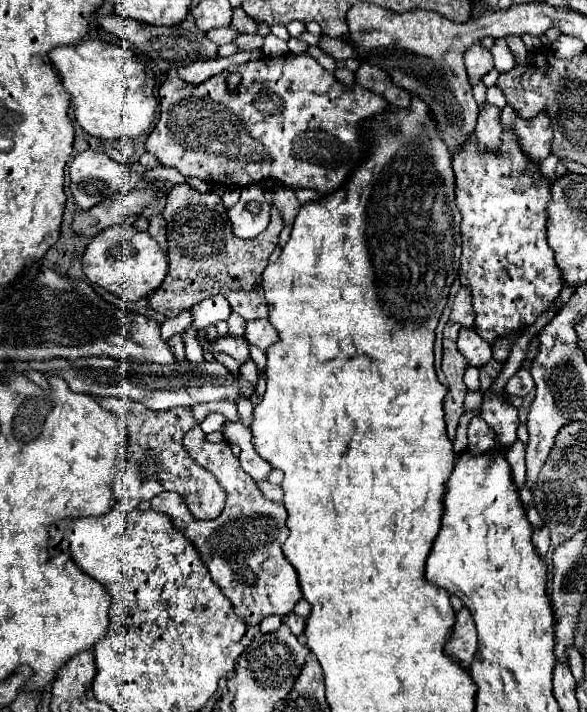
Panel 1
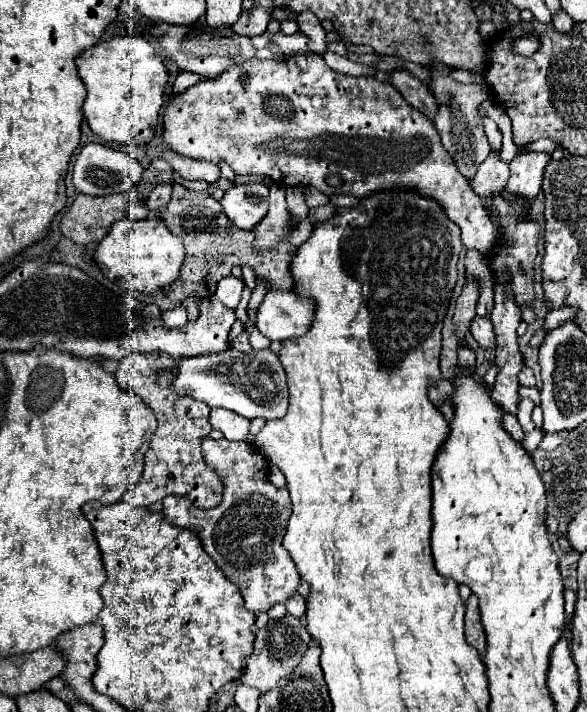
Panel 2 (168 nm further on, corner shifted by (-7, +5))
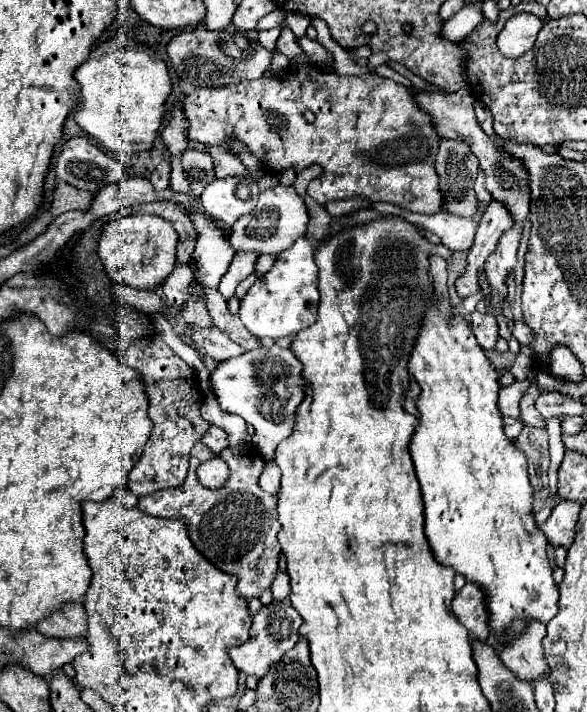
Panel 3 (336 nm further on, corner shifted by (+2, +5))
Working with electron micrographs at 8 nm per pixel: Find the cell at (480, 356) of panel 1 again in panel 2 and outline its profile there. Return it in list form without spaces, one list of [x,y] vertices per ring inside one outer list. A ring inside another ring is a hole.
[[[474,317],[472,327],[470,327],[472,337],[476,339],[476,343],[482,349],[494,349],[496,341],[494,341],[494,329],[492,329],[492,321],[488,317]]]

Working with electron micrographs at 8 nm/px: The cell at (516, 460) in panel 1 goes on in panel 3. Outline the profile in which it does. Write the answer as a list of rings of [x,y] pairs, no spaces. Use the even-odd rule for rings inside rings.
[[[529,379],[515,381],[509,387],[501,387],[501,391],[499,391],[499,405],[497,405],[499,411],[501,411],[501,415],[519,419],[519,401],[521,401],[521,397],[525,395],[525,391],[529,387],[531,387]]]

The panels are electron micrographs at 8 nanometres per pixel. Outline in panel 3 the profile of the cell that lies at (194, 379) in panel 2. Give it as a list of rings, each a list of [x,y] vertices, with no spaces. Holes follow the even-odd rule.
[[[261,347],[247,351],[239,357],[219,363],[211,373],[211,387],[223,411],[241,415],[249,425],[255,427],[253,445],[261,451],[265,461],[271,461],[277,445],[293,433],[295,409],[303,401],[303,365],[283,347]]]

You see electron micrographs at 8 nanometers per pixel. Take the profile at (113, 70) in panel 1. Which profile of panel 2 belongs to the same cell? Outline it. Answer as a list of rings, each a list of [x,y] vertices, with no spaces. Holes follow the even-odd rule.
[[[112,37],[100,41],[76,57],[78,73],[88,89],[84,115],[90,129],[104,141],[144,145],[154,137],[158,115],[164,105],[164,87],[168,81],[166,65],[154,45],[142,37]]]

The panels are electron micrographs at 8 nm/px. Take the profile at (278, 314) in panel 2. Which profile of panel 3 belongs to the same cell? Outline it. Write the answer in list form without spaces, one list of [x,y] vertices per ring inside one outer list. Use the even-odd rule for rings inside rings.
[[[299,237],[299,241],[291,245],[291,249],[279,253],[275,265],[247,291],[247,295],[241,299],[239,317],[251,335],[279,339],[285,335],[295,335],[317,321],[319,269],[315,265],[313,255],[315,247],[305,237]]]

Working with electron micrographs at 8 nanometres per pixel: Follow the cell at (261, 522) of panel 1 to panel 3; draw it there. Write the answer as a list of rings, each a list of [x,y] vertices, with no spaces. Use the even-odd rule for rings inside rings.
[[[197,443],[191,449],[191,465],[185,483],[179,489],[163,489],[163,493],[151,493],[151,497],[141,497],[137,503],[141,511],[153,517],[179,521],[183,519],[193,545],[215,567],[239,579],[237,593],[243,599],[259,597],[261,591],[271,587],[281,553],[281,545],[277,541],[277,533],[281,529],[277,521],[277,497],[265,493],[257,483],[263,467],[263,455],[251,443],[243,447],[227,447],[221,453],[213,453],[207,445]],[[213,457],[221,457],[231,469],[227,483],[217,491],[207,489],[197,481],[197,467]]]

